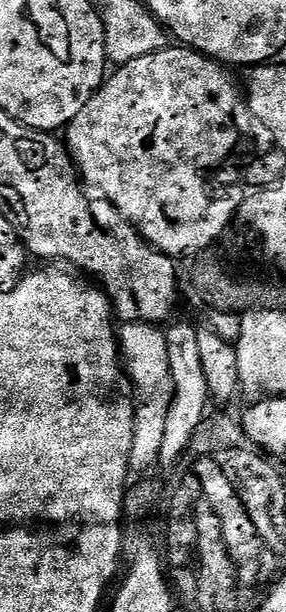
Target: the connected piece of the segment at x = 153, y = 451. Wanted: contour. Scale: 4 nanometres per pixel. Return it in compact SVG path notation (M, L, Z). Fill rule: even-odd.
M132 321L124 324L118 334L127 376L131 378L134 392L137 394L131 467L135 471L151 469L154 465L160 464L159 456L165 436L165 421L169 419L169 409L175 391L175 383L169 369L167 335L158 324L146 321Z

